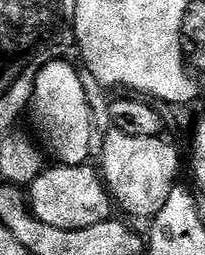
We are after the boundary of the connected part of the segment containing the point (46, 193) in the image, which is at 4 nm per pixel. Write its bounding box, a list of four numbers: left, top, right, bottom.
[27,163,115,230]

